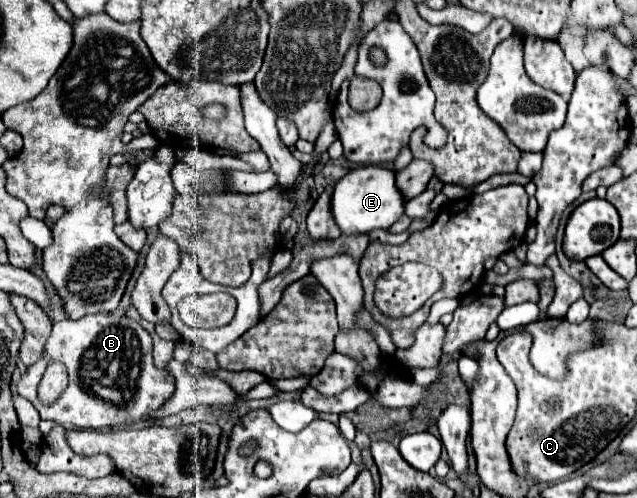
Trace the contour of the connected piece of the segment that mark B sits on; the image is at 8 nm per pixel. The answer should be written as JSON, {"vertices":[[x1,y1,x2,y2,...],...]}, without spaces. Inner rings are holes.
{"vertices":[[88,314,80,320,60,320,54,324,46,344,46,354,22,374,18,382,18,394,28,398,42,420,56,424,74,424,76,428,100,430,130,422,140,422,150,412,158,410,176,390,174,376,156,368,152,360,150,334,128,316,112,314],[48,360,66,364,70,384,54,404,42,404,38,398,38,385,45,373],[108,386,118,390,118,396,110,396]]}

